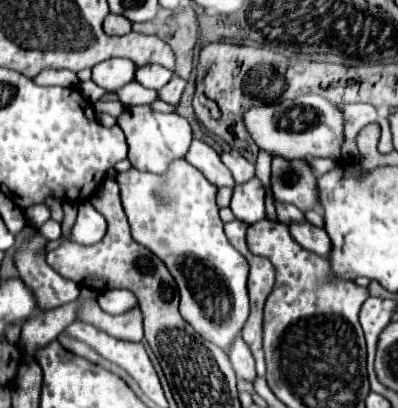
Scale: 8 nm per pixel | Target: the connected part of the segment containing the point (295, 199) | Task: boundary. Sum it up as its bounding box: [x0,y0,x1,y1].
[272,159,316,211]

